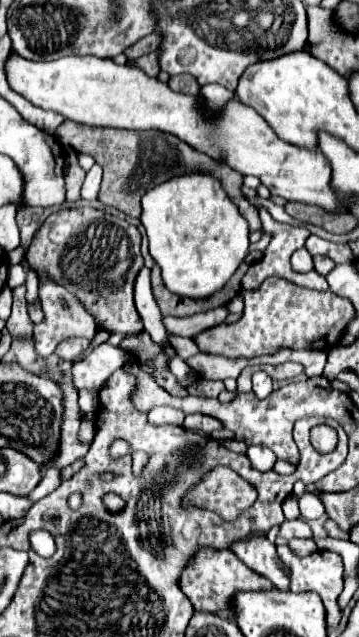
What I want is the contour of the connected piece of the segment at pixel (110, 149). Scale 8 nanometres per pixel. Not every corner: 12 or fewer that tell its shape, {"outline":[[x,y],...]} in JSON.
{"outline":[[65,120],[63,146],[103,166],[99,200],[139,218],[147,190],[203,172],[217,178],[251,232],[243,176],[163,132]]}

